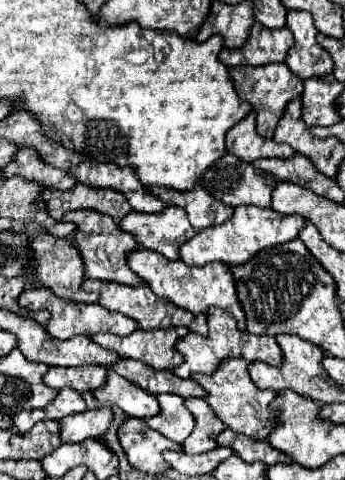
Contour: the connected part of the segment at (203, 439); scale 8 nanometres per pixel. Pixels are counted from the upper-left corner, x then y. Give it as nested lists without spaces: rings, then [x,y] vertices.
[[[187,398],[185,404],[197,422],[191,436],[183,442],[185,452],[187,454],[205,454],[205,452],[215,450],[215,446],[217,446],[215,436],[219,432],[223,432],[227,426],[215,416],[215,412],[211,412],[205,398]]]

